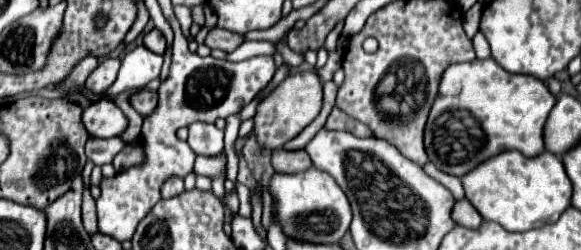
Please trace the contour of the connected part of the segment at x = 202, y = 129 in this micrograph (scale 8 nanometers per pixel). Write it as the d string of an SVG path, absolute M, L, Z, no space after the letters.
M192 123L188 125L188 145L196 155L218 155L224 149L224 131L214 123Z

